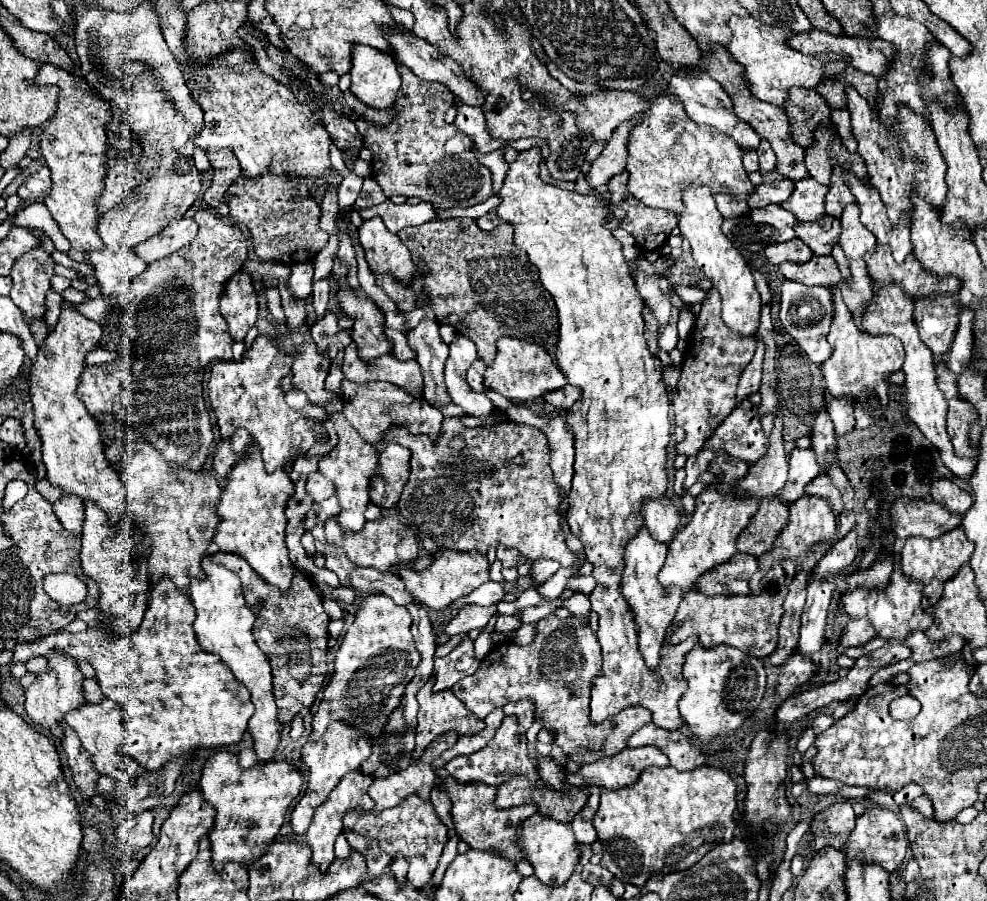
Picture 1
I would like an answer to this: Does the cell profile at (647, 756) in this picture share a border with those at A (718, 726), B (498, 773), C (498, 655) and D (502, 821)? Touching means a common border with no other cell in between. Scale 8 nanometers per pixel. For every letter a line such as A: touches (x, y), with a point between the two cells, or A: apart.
A: apart
B: apart
C: touches (611, 755)
D: apart

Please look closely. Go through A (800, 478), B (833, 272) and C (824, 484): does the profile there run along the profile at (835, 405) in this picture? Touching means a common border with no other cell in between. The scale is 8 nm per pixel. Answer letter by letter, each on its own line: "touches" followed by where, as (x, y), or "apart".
A: apart
B: apart
C: apart

